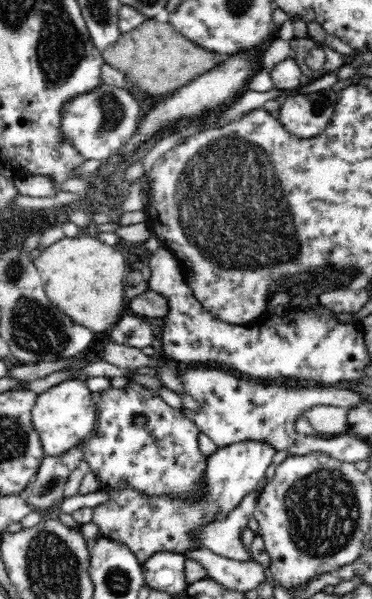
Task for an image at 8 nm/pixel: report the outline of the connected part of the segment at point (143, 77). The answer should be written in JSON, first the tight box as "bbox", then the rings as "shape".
{"bbox":[101,18,218,96],"shape":[[[146,18],[140,26],[120,33],[117,41],[101,53],[106,63],[122,71],[126,80],[146,96],[170,94],[218,64],[214,54],[196,46],[194,42],[188,42],[172,28],[169,21],[159,22],[154,18]]]}

